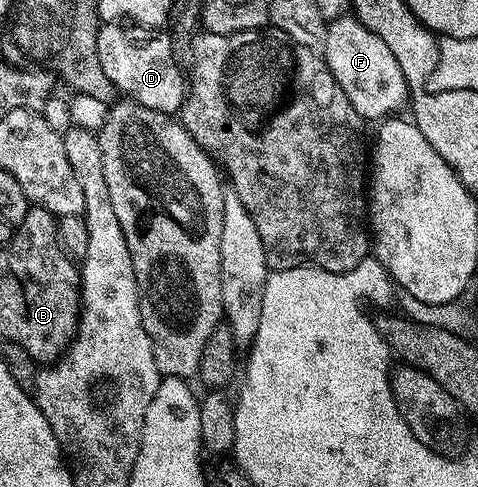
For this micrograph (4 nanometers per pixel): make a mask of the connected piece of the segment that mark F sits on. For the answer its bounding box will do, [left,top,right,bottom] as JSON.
[323,16,407,120]

